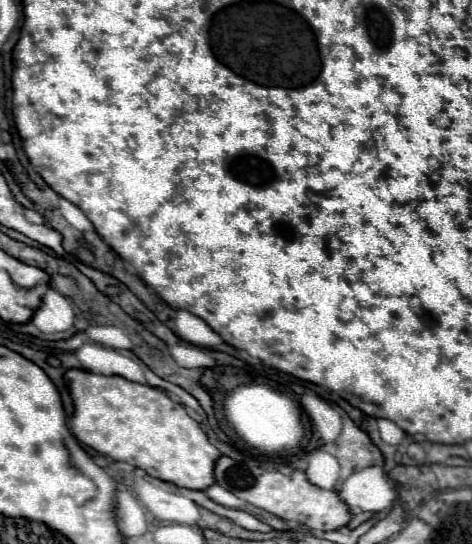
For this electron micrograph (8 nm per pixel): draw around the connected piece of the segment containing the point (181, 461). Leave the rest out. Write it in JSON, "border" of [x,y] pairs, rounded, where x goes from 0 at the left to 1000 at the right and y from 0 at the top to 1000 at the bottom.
{"border":[[[146,678],[138,700],[159,730],[150,792],[176,818],[244,847],[269,847],[320,877],[371,888],[375,895],[434,903],[456,888],[451,862],[468,840],[464,825],[447,818],[392,748],[362,737],[350,719],[269,700],[265,693],[222,693],[172,678]]]}

